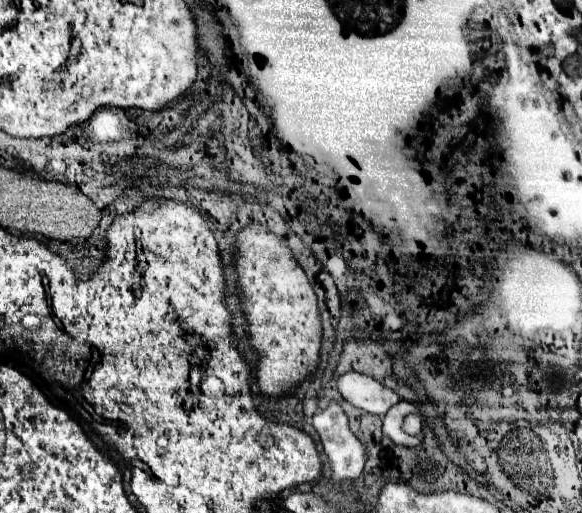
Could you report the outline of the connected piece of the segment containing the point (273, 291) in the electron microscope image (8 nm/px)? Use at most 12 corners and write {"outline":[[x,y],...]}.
{"outline":[[243,228],[237,274],[263,394],[319,362],[317,296],[291,250]]}

